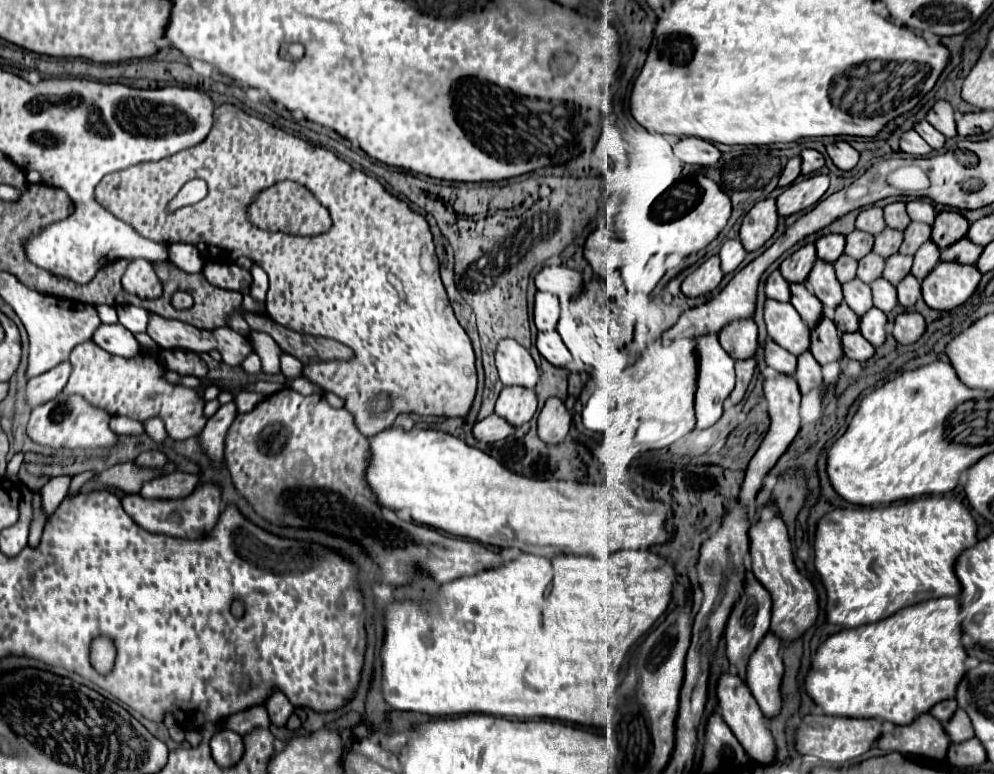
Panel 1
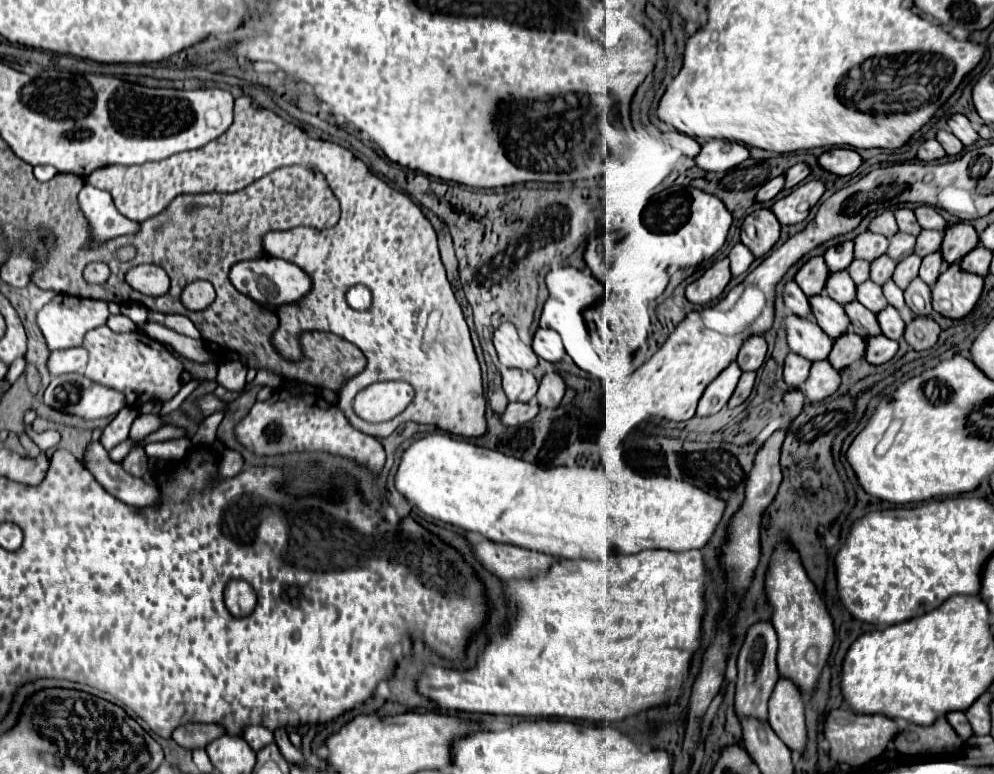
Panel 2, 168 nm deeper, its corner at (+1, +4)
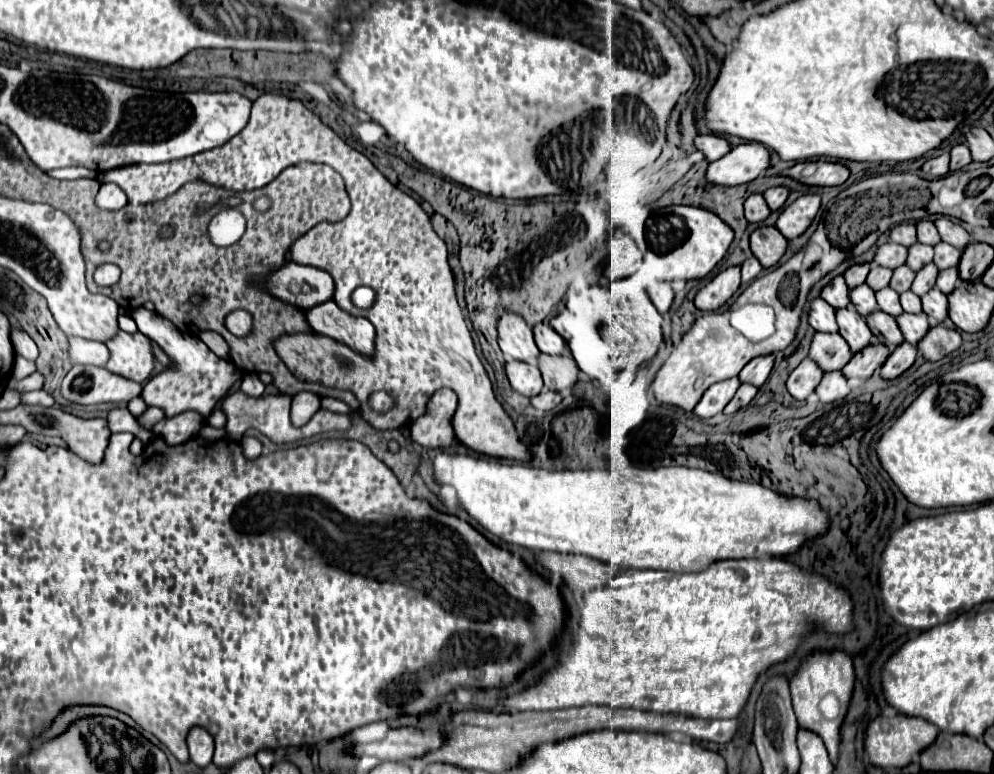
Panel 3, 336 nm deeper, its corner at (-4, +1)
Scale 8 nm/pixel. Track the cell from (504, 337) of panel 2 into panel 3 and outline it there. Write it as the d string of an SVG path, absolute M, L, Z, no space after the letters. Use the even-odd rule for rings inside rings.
M503 309L497 321L497 331L499 331L499 347L505 353L505 357L525 363L537 363L541 351L535 345L531 327L525 323L521 315Z

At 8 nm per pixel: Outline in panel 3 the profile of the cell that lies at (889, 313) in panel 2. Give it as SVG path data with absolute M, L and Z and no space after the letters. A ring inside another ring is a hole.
M901 313L897 317L897 323L899 323L899 329L903 331L903 337L907 343L911 345L917 345L925 333L929 331L929 319L925 313L917 313L917 315L911 315L911 313Z

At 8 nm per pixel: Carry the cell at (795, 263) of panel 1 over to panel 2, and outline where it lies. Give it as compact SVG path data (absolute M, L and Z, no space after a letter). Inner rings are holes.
M812 256L812 258L808 258L808 260L802 264L802 268L796 272L794 282L800 284L800 288L802 288L808 296L814 296L814 294L822 294L826 276L828 276L828 268L826 268L826 264L824 264L824 258L822 258L822 256Z

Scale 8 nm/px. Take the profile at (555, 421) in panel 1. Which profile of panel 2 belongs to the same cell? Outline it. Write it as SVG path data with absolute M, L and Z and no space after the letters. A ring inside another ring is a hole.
M550 372L542 378L536 400L544 408L558 408L564 398L564 390L566 390L566 386L564 386L564 380L560 378L560 374Z

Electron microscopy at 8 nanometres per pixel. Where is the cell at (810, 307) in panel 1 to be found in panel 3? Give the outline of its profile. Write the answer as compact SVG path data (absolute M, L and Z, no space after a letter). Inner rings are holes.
M837 309L837 323L839 323L839 333L845 337L853 353L859 353L867 345L873 343L873 333L865 321L855 309Z

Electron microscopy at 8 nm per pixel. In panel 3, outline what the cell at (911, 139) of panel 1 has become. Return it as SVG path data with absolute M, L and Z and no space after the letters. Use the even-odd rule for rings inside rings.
M941 153L939 157L933 157L929 159L925 165L923 165L923 171L937 179L937 177L945 177L949 173L949 153Z

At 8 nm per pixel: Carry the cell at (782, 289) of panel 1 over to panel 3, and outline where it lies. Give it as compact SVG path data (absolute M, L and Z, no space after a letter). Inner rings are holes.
M821 297L813 301L811 311L809 311L809 323L815 331L823 331L823 333L837 333L839 325L835 319L835 307L831 307L827 301L823 301Z

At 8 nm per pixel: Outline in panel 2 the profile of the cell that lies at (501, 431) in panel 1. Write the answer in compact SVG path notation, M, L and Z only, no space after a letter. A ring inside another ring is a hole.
M514 402L514 404L508 404L506 410L500 414L500 422L508 428L510 426L520 426L520 424L532 420L536 414L538 414L538 404Z

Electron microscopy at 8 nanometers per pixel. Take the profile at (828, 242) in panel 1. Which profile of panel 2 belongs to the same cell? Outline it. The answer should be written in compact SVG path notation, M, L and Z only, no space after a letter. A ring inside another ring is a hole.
M844 240L844 242L836 244L836 246L830 246L830 248L824 252L824 262L826 262L826 266L828 266L832 272L844 270L844 268L852 262L852 258L854 258L852 248L854 248L854 244L852 244L850 240Z

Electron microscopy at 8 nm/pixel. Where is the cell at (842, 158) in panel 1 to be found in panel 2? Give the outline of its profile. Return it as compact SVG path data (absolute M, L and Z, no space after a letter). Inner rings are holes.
M832 148L832 150L826 150L818 158L818 162L824 170L838 176L846 176L846 174L852 174L862 164L862 158L852 148Z

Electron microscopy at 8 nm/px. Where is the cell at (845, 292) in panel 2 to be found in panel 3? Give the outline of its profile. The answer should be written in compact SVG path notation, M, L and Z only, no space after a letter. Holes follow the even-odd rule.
M861 285L859 289L853 289L851 291L851 303L857 309L857 313L861 313L863 317L867 317L869 313L877 311L875 291L869 289L869 285Z

